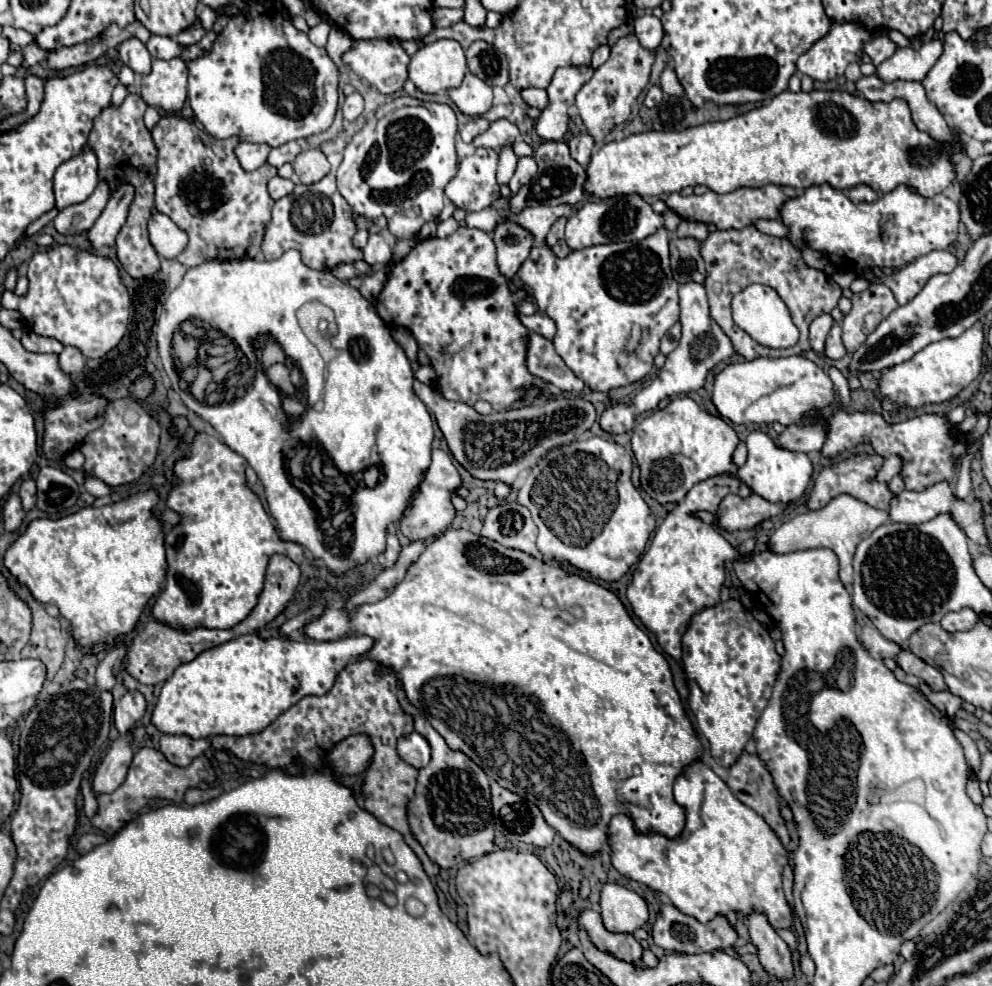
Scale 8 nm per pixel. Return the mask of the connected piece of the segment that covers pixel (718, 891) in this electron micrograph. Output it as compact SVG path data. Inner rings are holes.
M694 763L674 783L674 797L686 809L686 827L676 839L666 839L664 835L642 835L634 829L632 819L626 815L616 815L610 821L610 847L612 847L612 865L626 877L648 885L654 891L660 891L670 897L670 901L690 917L696 917L700 923L708 923L716 915L728 915L730 911L738 913L742 919L748 919L748 911L764 911L768 921L776 929L792 929L792 911L784 899L782 891L782 869L788 863L788 851L772 835L772 829L756 811L744 807L728 785L704 763Z

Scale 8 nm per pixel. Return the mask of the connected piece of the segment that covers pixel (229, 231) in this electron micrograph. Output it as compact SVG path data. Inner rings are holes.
M164 115L152 129L152 137L158 147L156 209L178 223L190 239L178 261L196 267L210 259L256 257L272 219L274 201L268 195L268 179L278 175L276 167L262 165L256 173L246 173L234 153L238 137L216 141L214 151L210 141L192 141L190 119L180 115Z

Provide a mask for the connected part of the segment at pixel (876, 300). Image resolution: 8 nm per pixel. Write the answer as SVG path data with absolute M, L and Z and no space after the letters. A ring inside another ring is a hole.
M882 283L870 285L862 293L852 295L852 311L842 321L842 341L844 347L854 353L864 339L878 327L882 319L886 319L898 307L890 287Z

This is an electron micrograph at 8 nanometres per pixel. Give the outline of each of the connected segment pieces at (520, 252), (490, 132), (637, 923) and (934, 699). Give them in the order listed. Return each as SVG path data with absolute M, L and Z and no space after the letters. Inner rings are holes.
M502 221L492 231L492 241L498 249L498 269L512 279L520 269L520 263L528 259L528 251L534 247L530 231L524 231L516 221Z
M496 119L494 123L490 123L490 127L478 135L472 143L476 147L490 147L490 149L502 149L506 145L512 145L516 141L516 137L520 135L518 127L510 121L510 119Z
M608 883L600 893L602 919L608 931L614 933L634 933L640 927L648 925L648 903L634 891Z
M920 683L918 685L918 691L940 711L940 713L944 713L946 717L950 717L950 719L954 719L954 715L956 715L956 711L960 711L960 709L964 709L966 713L974 713L974 705L972 703L966 703L964 699L960 699L958 695L954 695L954 693L950 693L950 691L932 691L926 683Z

